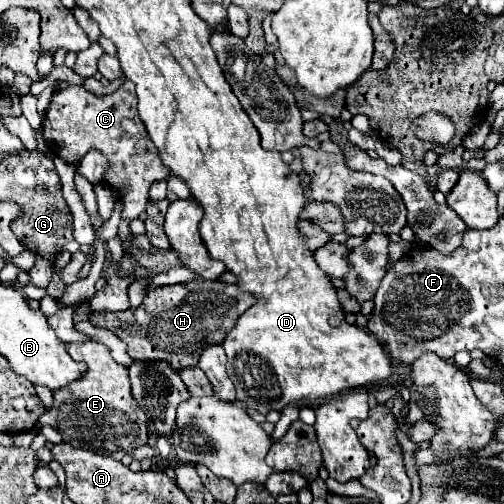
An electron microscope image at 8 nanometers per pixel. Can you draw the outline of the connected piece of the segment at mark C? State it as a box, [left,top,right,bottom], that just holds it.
[43,79,169,239]

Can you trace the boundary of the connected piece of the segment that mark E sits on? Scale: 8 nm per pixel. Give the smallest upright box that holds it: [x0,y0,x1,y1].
[39,341,149,459]

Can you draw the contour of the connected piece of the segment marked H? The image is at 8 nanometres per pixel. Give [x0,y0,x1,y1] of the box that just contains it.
[89,281,255,371]

